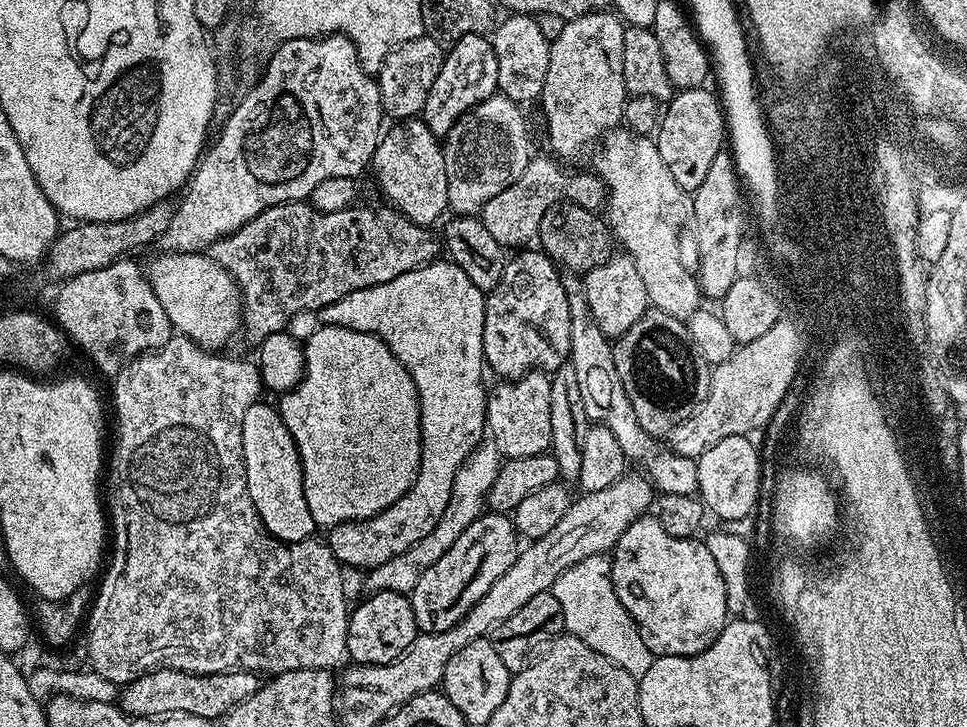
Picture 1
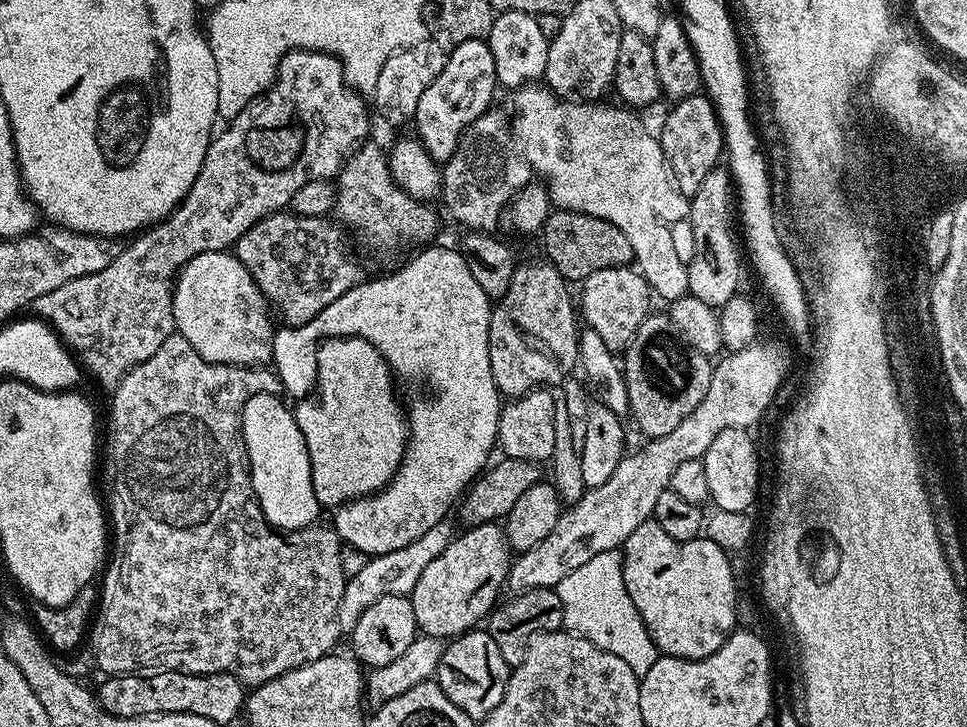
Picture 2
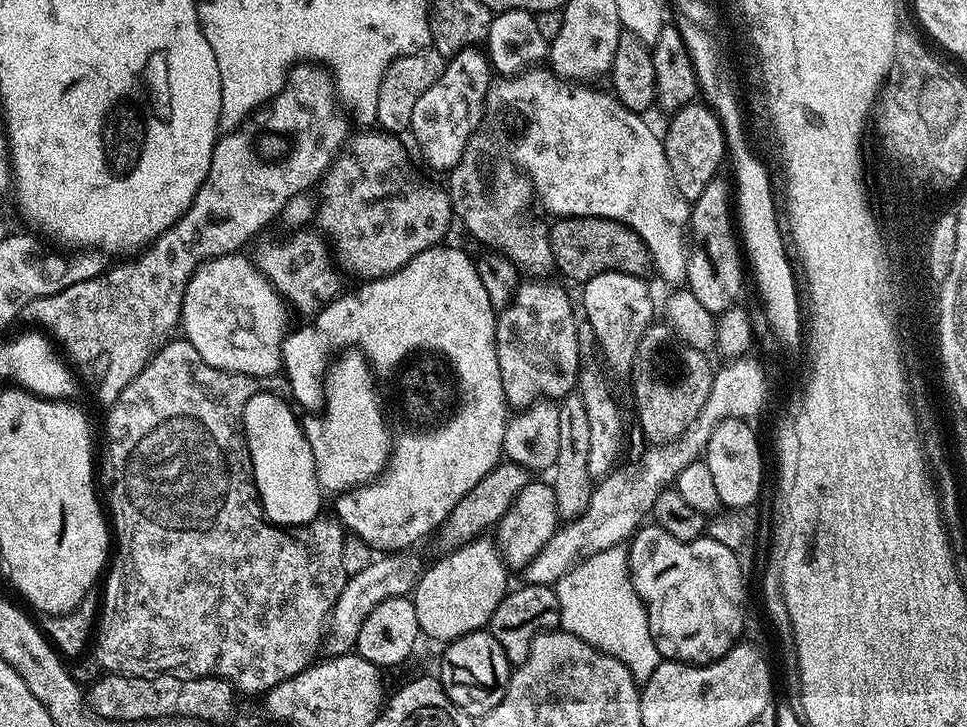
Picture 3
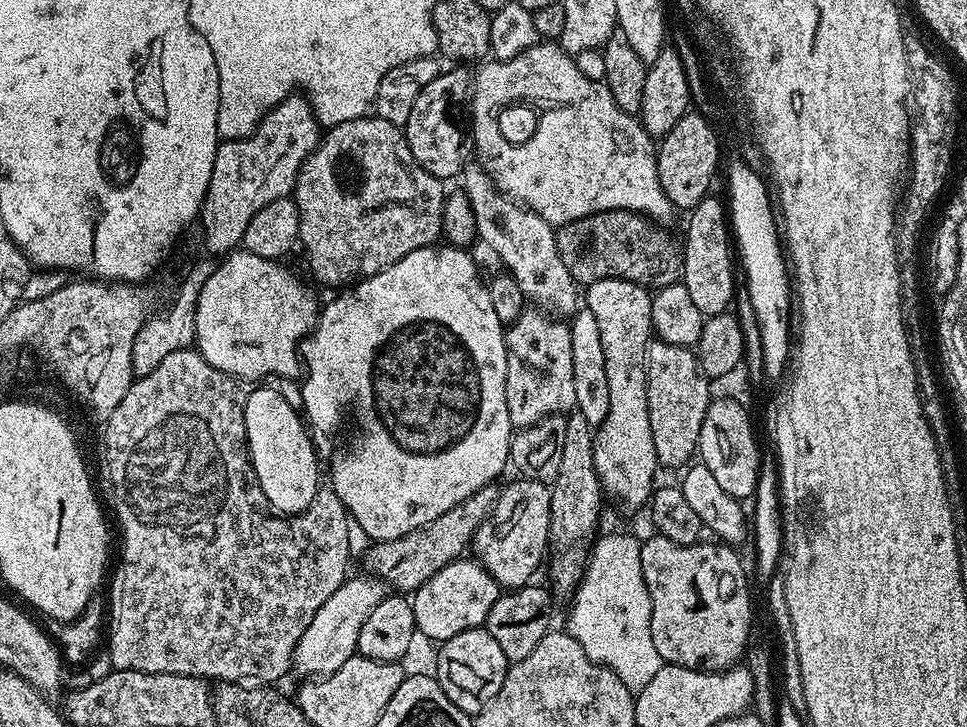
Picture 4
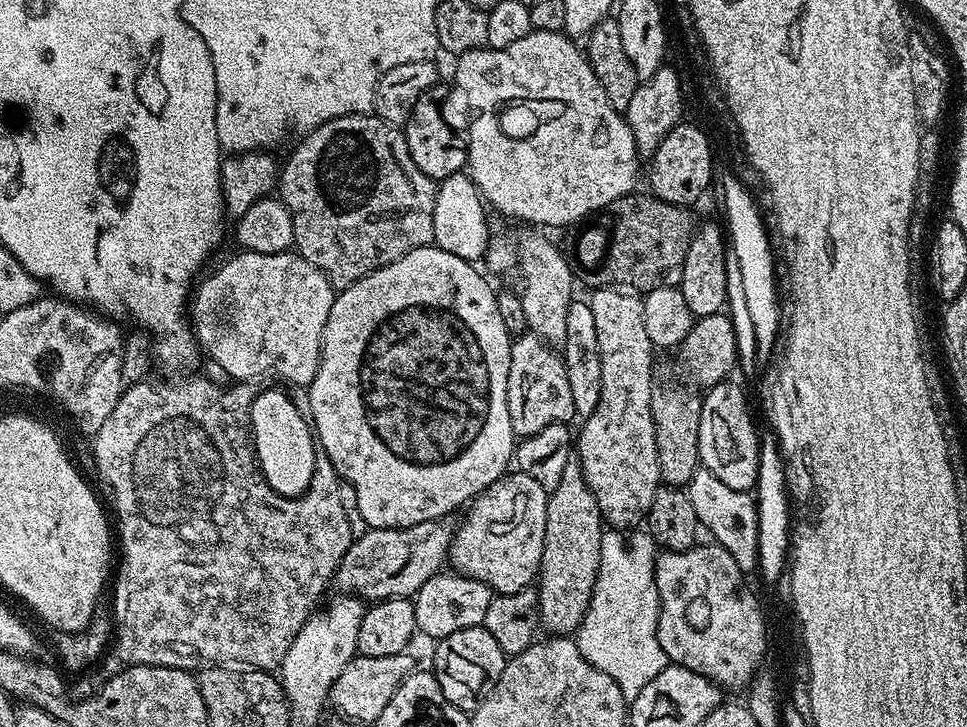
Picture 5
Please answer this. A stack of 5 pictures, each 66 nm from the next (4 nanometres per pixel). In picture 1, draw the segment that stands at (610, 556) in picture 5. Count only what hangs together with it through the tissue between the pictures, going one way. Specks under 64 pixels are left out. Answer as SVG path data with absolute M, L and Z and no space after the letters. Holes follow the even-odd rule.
M607 555L582 558L582 562L567 568L553 582L550 590L562 606L564 632L567 635L582 638L590 650L598 650L598 654L610 658L610 662L626 670L626 674L639 678L650 670L654 657L646 642L642 642L642 634L634 618L630 618L626 606L618 602L612 581L612 561Z

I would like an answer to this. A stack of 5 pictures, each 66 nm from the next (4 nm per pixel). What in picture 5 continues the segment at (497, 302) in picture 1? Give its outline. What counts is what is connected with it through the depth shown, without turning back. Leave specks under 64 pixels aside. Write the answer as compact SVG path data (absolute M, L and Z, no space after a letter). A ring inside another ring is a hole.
M531 330L525 332L523 336L515 337L512 341L508 375L508 409L512 435L516 438L533 436L538 434L538 430L546 430L546 426L551 424L568 424L577 419L574 398L570 394L570 378L566 378L563 355Z

